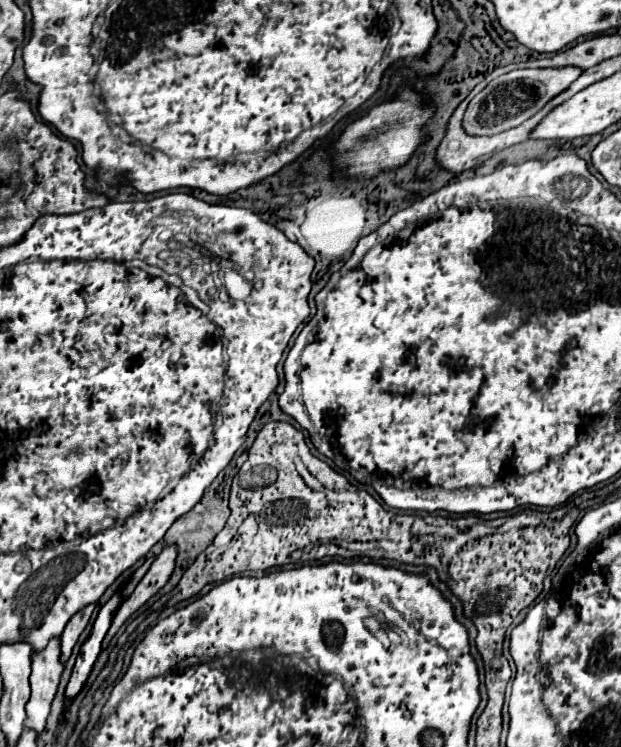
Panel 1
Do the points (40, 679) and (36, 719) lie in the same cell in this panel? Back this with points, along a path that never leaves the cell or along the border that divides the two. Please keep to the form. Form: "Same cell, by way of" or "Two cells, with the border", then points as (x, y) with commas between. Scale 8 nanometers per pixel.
Same cell, by way of (38, 699)

